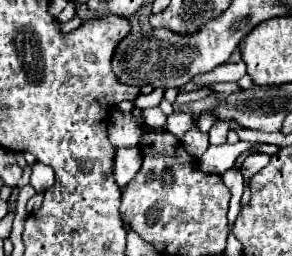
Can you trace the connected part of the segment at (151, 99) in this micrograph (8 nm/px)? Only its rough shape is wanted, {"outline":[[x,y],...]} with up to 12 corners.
{"outline":[[164,90],[140,94],[134,104],[138,108],[156,108]]}

